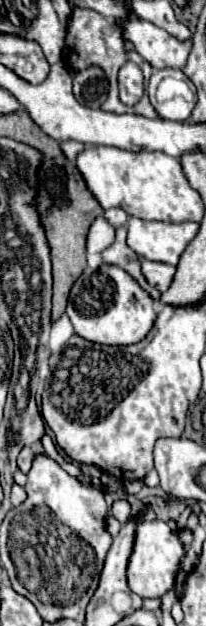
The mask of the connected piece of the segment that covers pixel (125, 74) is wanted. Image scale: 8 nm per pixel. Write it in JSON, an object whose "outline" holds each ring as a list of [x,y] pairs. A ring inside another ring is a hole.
{"outline":[[[128,61],[126,65],[122,65],[122,69],[118,73],[118,89],[120,89],[120,101],[128,107],[136,105],[142,99],[144,79],[142,79],[142,71],[138,69],[136,63]]]}

